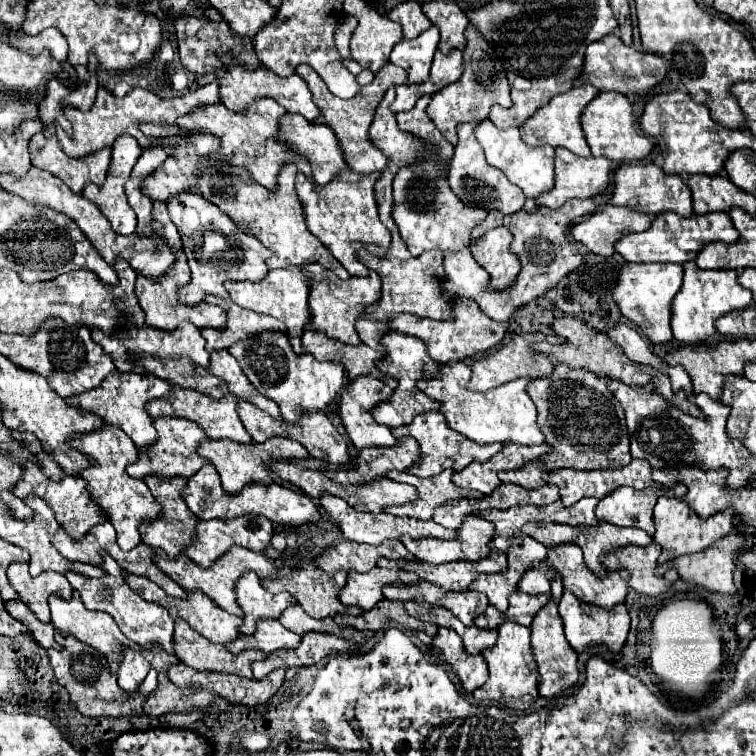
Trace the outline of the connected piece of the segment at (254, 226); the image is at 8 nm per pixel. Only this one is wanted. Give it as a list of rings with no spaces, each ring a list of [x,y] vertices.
[[[287,164],[281,170],[281,176],[277,176],[277,190],[267,190],[261,184],[251,180],[241,180],[231,172],[203,172],[199,194],[217,208],[221,208],[221,212],[229,214],[229,218],[237,224],[237,228],[241,228],[241,232],[253,234],[265,248],[273,252],[269,258],[271,268],[285,268],[291,264],[303,266],[317,262],[333,270],[341,280],[347,280],[351,274],[333,258],[333,254],[321,244],[321,240],[315,238],[305,228],[303,208],[295,192],[295,174],[297,174],[295,164]]]

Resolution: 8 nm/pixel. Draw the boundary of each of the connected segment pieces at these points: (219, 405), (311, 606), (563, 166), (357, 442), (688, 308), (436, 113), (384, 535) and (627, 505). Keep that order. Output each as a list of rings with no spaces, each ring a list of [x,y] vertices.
[[[171,386],[171,396],[167,398],[157,398],[157,400],[151,400],[147,404],[147,412],[149,416],[153,418],[159,418],[159,416],[179,416],[179,418],[187,418],[191,422],[195,422],[205,434],[207,438],[213,438],[213,440],[221,440],[221,438],[229,438],[229,440],[235,440],[235,442],[241,442],[241,444],[251,444],[253,438],[249,436],[249,432],[245,430],[243,422],[239,420],[237,416],[237,396],[233,394],[225,394],[221,400],[213,400],[211,396],[205,396],[197,390],[191,390],[191,388],[181,388],[181,386]]]
[[[319,568],[293,570],[289,574],[283,574],[281,580],[261,580],[263,588],[273,594],[287,590],[313,618],[327,618],[345,612],[345,606],[337,598],[339,588],[345,582],[347,572],[329,574]]]
[[[555,148],[555,184],[549,192],[543,192],[541,196],[535,198],[535,202],[539,206],[547,206],[547,208],[561,208],[565,200],[571,198],[593,198],[599,192],[603,192],[609,184],[611,178],[611,160],[609,158],[581,158],[565,148]]]
[[[359,376],[359,378],[351,380],[347,384],[347,388],[341,392],[341,398],[339,398],[339,404],[337,404],[339,406],[339,418],[341,418],[341,422],[347,430],[347,436],[351,438],[355,448],[361,450],[361,448],[369,448],[369,446],[393,446],[393,444],[397,444],[391,430],[387,426],[377,424],[371,416],[371,408],[377,406],[379,402],[389,400],[391,394],[393,394],[393,390],[385,382],[371,378],[371,376]]]
[[[695,262],[683,266],[683,286],[671,304],[673,338],[685,344],[699,344],[709,340],[715,330],[715,320],[731,310],[751,306],[753,298],[747,288],[737,282],[735,270],[701,270]]]
[[[469,24],[465,30],[465,38],[467,38],[467,48],[463,50],[463,66],[465,72],[463,76],[445,86],[443,90],[439,90],[437,94],[433,94],[429,106],[427,106],[427,114],[433,120],[433,124],[437,126],[437,130],[443,132],[445,140],[451,144],[457,144],[457,124],[465,124],[465,122],[481,122],[489,116],[489,110],[493,104],[511,106],[511,96],[509,96],[509,82],[507,76],[503,72],[501,62],[493,56],[493,48],[489,46],[489,42],[483,40],[483,36]]]
[[[327,492],[319,498],[319,504],[321,504],[321,508],[327,512],[327,516],[339,526],[343,538],[345,538],[345,540],[351,540],[351,542],[381,544],[383,540],[401,538],[401,536],[405,536],[405,534],[413,536],[415,540],[417,540],[417,538],[441,538],[441,540],[453,540],[453,538],[457,538],[457,532],[455,532],[455,530],[441,528],[441,526],[435,524],[433,520],[409,520],[409,516],[391,516],[391,514],[385,514],[385,512],[379,512],[379,514],[373,514],[373,512],[357,512],[357,510],[353,510],[343,498],[331,496],[331,494],[327,494]]]
[[[617,488],[617,492],[611,492],[609,496],[601,498],[595,514],[599,520],[611,522],[615,526],[635,526],[645,530],[649,536],[655,532],[653,524],[653,508],[657,504],[657,498],[661,496],[659,488]]]

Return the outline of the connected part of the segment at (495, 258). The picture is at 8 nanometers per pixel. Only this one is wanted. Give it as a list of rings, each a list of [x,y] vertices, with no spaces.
[[[499,226],[485,232],[479,240],[475,240],[475,244],[471,244],[475,260],[491,276],[489,290],[507,290],[519,274],[519,258],[509,252],[511,240],[511,232],[505,226]]]

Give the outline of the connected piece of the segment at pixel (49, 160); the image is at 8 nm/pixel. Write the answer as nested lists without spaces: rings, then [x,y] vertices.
[[[49,124],[49,126],[43,126],[43,130],[37,132],[37,134],[29,140],[29,156],[31,156],[31,164],[33,164],[33,166],[51,172],[53,176],[61,178],[75,194],[81,194],[81,190],[83,190],[83,186],[85,186],[87,182],[101,184],[101,180],[105,180],[107,168],[109,168],[109,162],[111,162],[111,148],[103,148],[101,152],[93,152],[93,156],[71,158],[71,156],[67,156],[67,154],[61,150],[59,140],[57,140],[57,136],[55,136],[55,126]]]

